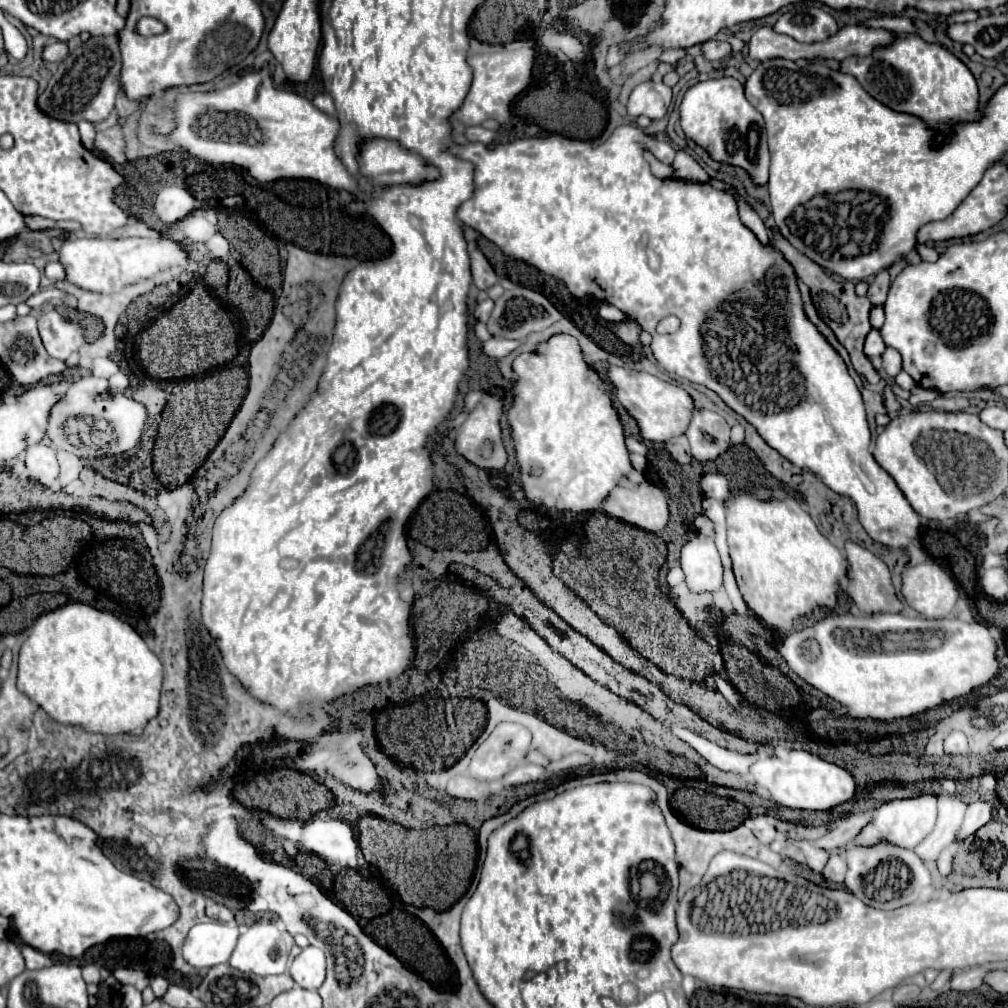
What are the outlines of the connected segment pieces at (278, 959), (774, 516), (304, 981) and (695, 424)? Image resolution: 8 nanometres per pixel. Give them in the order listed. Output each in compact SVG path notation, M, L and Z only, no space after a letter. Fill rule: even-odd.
M270 921L250 925L238 939L230 957L230 965L238 971L256 975L286 973L286 961L294 939L290 933L280 931Z
M730 489L724 509L734 575L738 581L738 589L750 611L754 611L760 619L764 619L768 625L776 629L790 629L794 619L810 613L814 607L832 609L836 605L836 581L844 581L848 563L844 555L818 531L812 517L802 509L802 505L796 499L758 499L752 491Z
M306 947L290 965L290 977L304 989L318 989L326 977L326 955L318 947Z
M694 407L686 437L690 441L694 459L710 461L730 447L730 425L722 415Z

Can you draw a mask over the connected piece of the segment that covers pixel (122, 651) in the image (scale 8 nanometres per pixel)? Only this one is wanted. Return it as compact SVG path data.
M68 603L36 619L18 657L18 689L38 703L50 719L102 735L142 735L146 723L158 715L162 663L144 639L112 613L84 603Z

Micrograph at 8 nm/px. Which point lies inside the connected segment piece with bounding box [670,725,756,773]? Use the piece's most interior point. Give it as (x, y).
(724, 759)

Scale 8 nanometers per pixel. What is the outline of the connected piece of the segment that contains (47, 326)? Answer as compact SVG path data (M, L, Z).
M46 311L38 317L38 331L50 357L70 355L84 343L84 331L78 323L64 319L58 311Z

